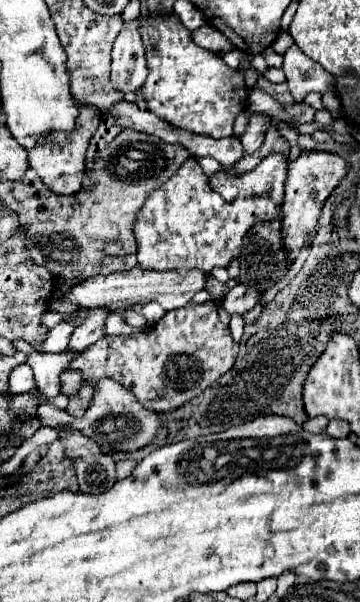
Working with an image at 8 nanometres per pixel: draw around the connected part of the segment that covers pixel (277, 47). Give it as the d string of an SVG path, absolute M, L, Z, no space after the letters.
M281 31L272 47L277 54L283 55L293 43L294 40L290 34L288 34L288 32Z

